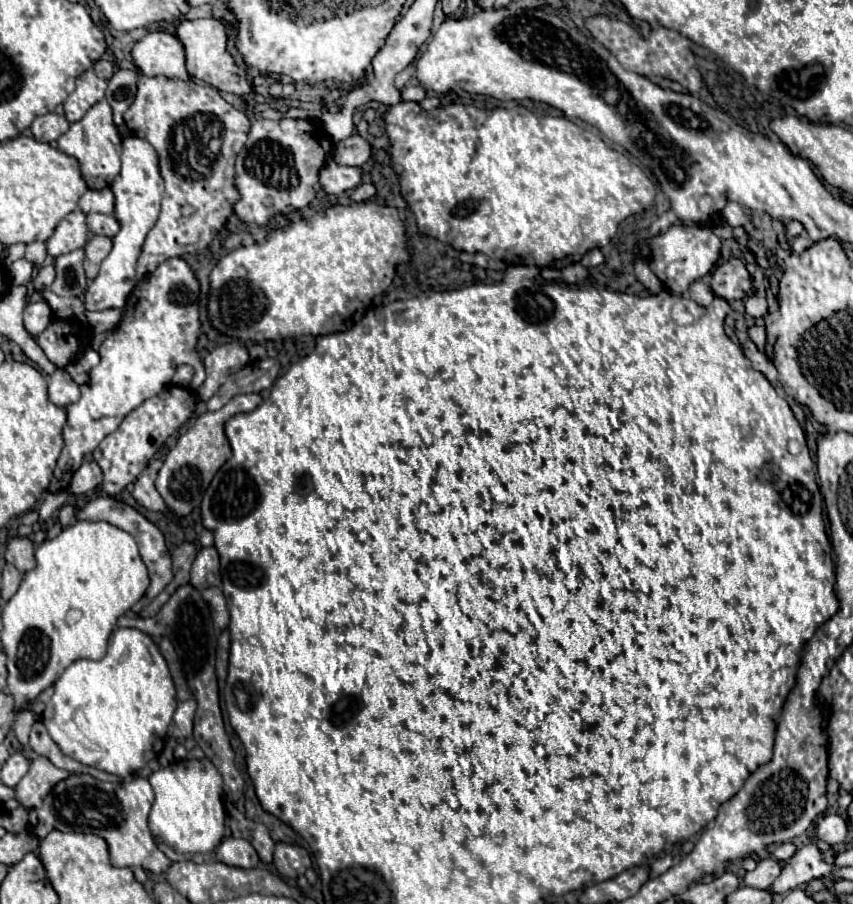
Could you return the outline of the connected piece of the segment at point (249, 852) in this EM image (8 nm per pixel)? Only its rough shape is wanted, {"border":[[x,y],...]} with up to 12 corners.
{"border":[[233,836],[217,848],[217,860],[239,868],[261,866],[251,842]]}

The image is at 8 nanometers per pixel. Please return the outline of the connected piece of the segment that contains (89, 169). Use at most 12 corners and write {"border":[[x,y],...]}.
{"border":[[107,100],[97,102],[59,150],[75,156],[89,188],[113,182],[121,138]]}

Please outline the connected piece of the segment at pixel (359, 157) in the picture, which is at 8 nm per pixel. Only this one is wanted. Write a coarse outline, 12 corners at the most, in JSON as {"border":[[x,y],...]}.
{"border":[[357,134],[337,142],[333,160],[363,166],[371,156],[369,142]]}

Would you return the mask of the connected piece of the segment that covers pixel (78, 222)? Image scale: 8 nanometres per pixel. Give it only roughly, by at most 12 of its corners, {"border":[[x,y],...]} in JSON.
{"border":[[67,214],[47,240],[47,252],[59,256],[83,248],[89,240],[87,216]]}

